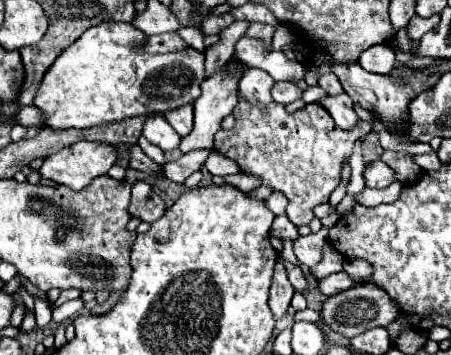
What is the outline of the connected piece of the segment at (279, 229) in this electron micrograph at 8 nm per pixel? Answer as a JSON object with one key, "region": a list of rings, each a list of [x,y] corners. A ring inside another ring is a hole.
{"region":[[[276,216],[270,230],[272,230],[272,236],[276,236],[276,238],[290,238],[290,240],[298,238],[296,226],[292,226],[286,216]]]}

